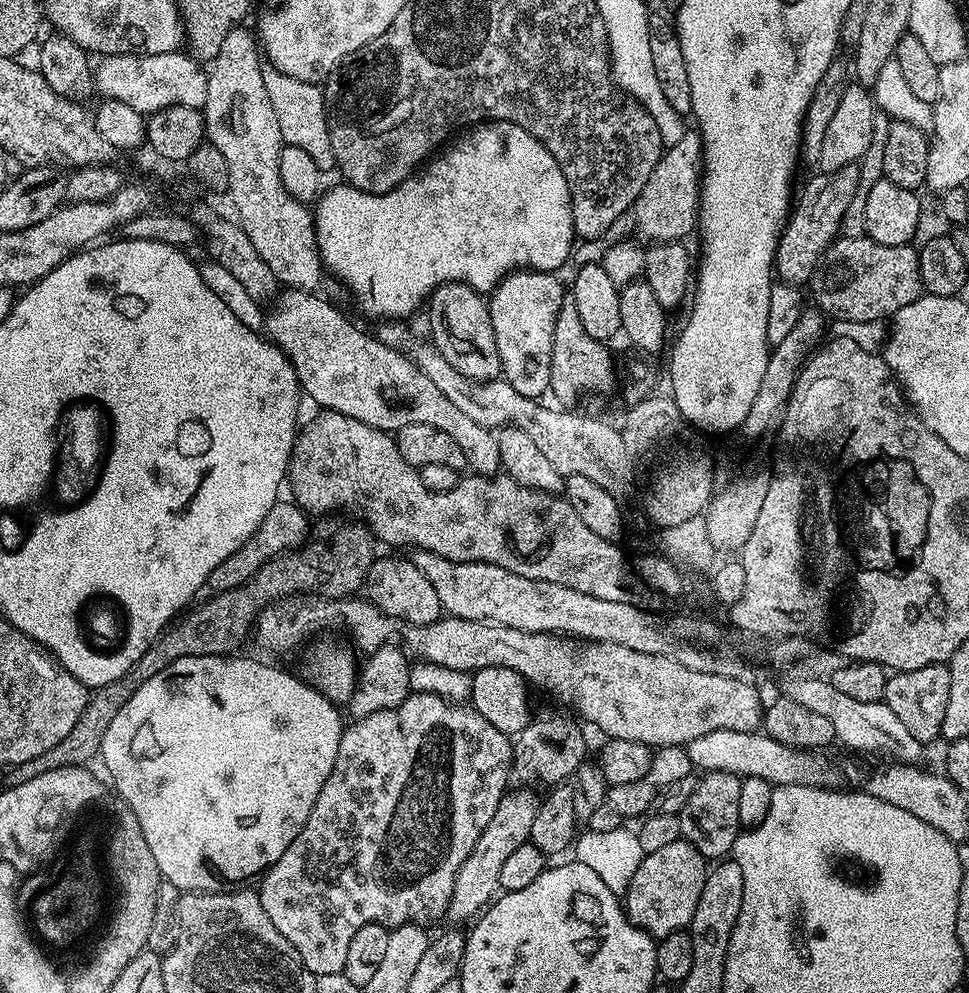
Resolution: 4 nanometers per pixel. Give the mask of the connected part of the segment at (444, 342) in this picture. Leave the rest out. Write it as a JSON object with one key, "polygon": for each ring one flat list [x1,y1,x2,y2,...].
{"polygon":[[439,284,427,297,426,315,431,343,454,370,471,380,495,380,501,375,494,322,490,322,488,300,481,293,468,284]]}

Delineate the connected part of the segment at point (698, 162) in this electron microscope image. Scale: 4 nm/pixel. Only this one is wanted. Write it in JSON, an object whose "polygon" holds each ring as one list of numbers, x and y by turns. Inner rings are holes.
{"polygon":[[682,131,679,142,667,145,658,166,646,178,646,186,638,194,630,216,636,219,635,235,641,241,670,244,683,241,683,236,693,235,700,210,700,181,704,166,704,144,699,131],[644,239,644,240,643,240]]}

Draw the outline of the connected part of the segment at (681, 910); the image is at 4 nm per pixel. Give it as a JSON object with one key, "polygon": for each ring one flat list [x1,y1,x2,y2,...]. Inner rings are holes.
{"polygon":[[683,838,670,842,670,846,662,846,662,850,647,853,638,870,634,870,634,878,630,878,628,891,622,896,630,923,653,938,687,929,694,918,694,910,698,910,698,898,702,898,709,867,703,854]]}

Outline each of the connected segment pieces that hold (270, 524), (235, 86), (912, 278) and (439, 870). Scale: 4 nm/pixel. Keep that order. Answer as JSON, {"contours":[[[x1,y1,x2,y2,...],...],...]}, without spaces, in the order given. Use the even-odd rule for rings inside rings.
{"contours":[[[288,498,277,499,276,504,270,506,270,514,262,518,262,526,258,526,258,530,254,530,254,534,250,534,250,538,246,538,246,542,242,542,242,546,238,546,238,550,234,550,230,558,226,558,226,562,214,566,214,574,210,574,207,587,212,588,213,593,234,590,247,582,266,562,273,560,273,557,299,548,310,536,307,519,309,517,299,504]],[[244,26,232,28,226,39,222,41,222,46,218,46,218,54,210,61,210,67,207,69,208,81,206,82,206,102,203,106,204,113,204,130,206,133,207,143,218,146,218,150,222,152,226,158,226,165,229,171,229,186,228,192,232,196,232,204,236,207,234,213,235,219,238,221,242,230,246,230,246,238,250,238,254,250,258,250,258,254,262,254,262,262,266,262,266,266,270,266,270,270,276,275,277,281,281,285,288,288,302,288,305,290,319,289,320,279,326,276,324,261,320,259,320,247,316,244,316,225,314,223,313,213,310,211,307,203,301,203,289,194,282,184,282,177,279,174,279,154,280,149,285,146,282,138,282,130,278,130,278,118,274,115,274,106,270,106,270,94,266,90,266,82,262,82,262,54,258,49,257,39,247,32]],[[867,235,858,238,840,236,833,240,831,246,825,250,819,268,812,275,810,289,812,288,812,296,816,299,815,307,833,321,887,321,895,312,902,310,902,306,910,306,910,302,914,302,922,294,919,256,919,251,912,244,882,246,868,239]],[[412,692,401,704,390,710,378,710,351,722,353,724,349,723,345,727,338,742,338,758,334,762,334,770,330,770,330,778,326,778,326,786,322,786,322,794,318,794,318,802,314,802,314,810,310,810,310,818,306,818,306,826,298,830,298,838,290,842,286,854,282,854,282,858,278,858,278,862,263,873,259,881,260,888,258,887,262,910,266,910,270,922,278,926,278,934,282,934,282,938,286,938,286,942,290,942,294,950,298,950,302,962,316,977,343,972,346,950,350,947,354,934,358,934,362,926,381,924,389,930,411,923,428,926,431,920,443,917,448,911,458,870,474,850,474,842,482,838,482,830,486,830,490,818,494,818,494,810,498,810,502,798,510,788,513,741,502,734,502,730,494,730,494,726,490,726,490,722,486,722,482,714,463,703,446,700,443,696,429,692]]]}

